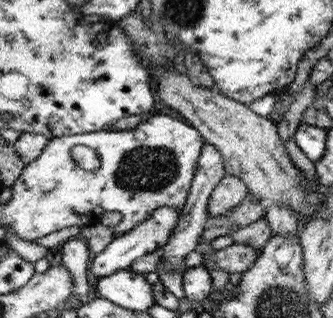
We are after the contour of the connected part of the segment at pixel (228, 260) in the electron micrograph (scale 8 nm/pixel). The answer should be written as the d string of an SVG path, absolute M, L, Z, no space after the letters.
M238 243L215 251L210 263L202 264L202 266L208 268L212 264L212 266L237 277L239 273L247 272L254 265L258 256L261 256L260 249L256 250L248 245Z

